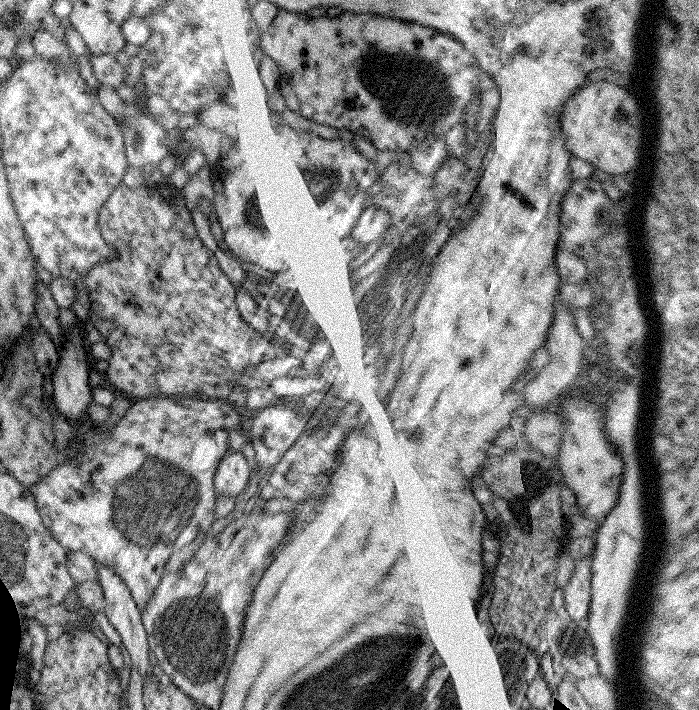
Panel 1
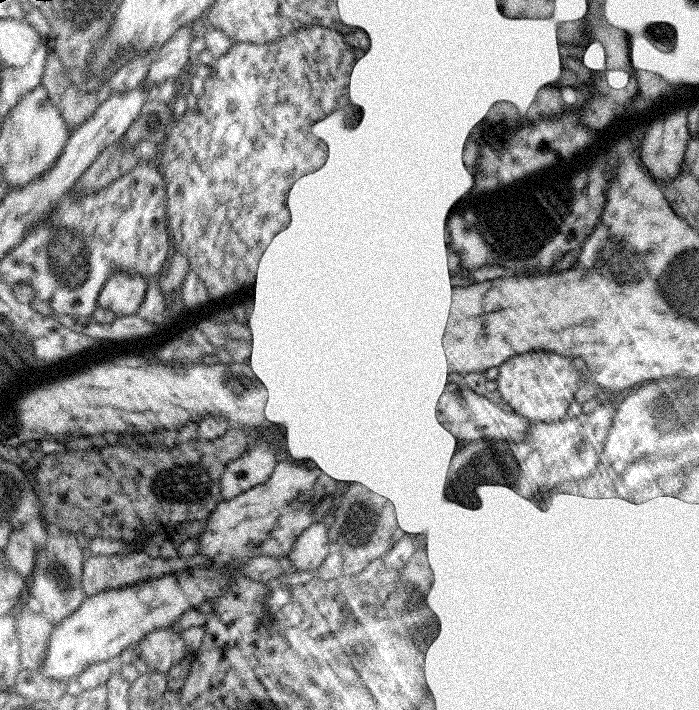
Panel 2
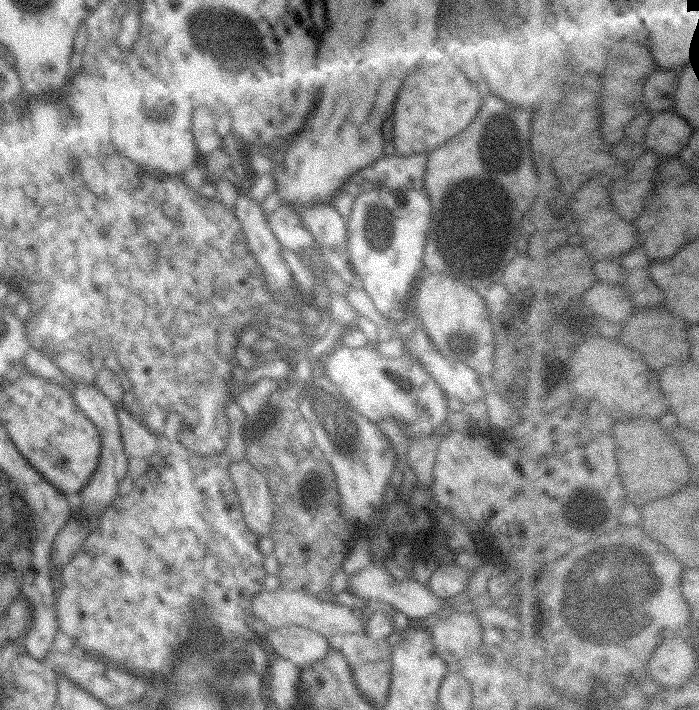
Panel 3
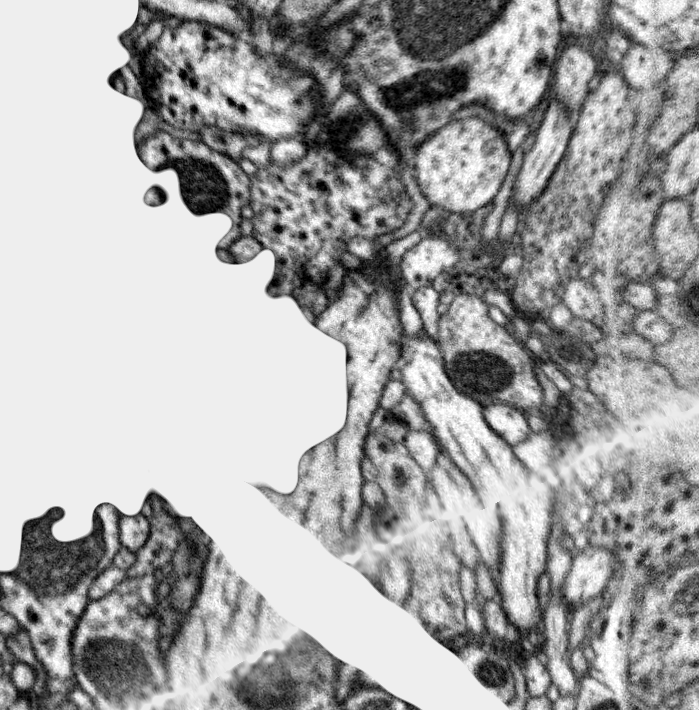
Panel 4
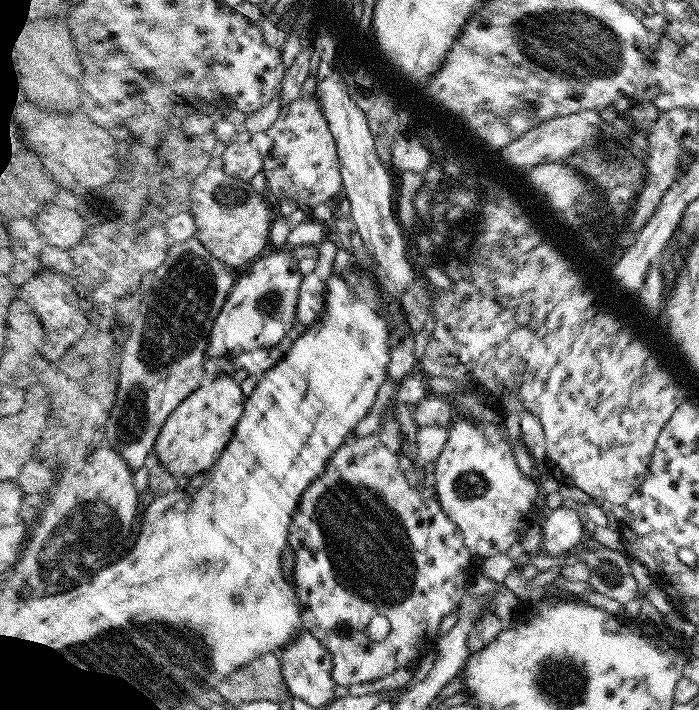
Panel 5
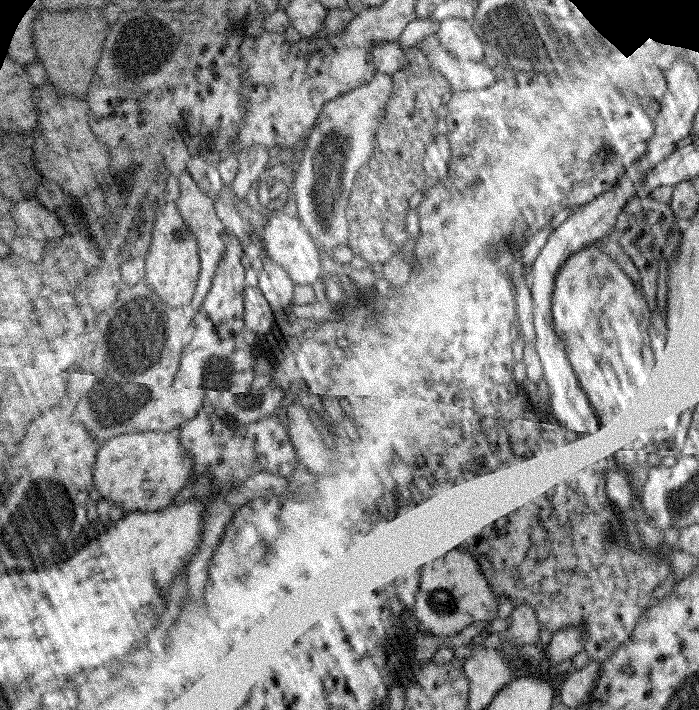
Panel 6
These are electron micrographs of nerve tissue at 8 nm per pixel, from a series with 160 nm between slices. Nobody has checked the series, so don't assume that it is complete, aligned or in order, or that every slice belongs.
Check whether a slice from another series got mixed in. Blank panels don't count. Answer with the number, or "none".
none

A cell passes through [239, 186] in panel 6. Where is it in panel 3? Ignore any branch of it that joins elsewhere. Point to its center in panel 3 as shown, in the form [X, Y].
[422, 451]

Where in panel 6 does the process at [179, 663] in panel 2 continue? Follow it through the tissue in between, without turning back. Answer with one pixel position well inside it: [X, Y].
[304, 13]

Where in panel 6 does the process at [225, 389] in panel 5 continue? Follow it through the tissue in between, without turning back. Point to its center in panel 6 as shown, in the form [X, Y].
[141, 471]

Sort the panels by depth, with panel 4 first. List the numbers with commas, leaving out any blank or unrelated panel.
4, 1, 2, 5, 3, 6

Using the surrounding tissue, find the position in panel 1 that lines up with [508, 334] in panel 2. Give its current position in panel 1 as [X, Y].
[544, 131]

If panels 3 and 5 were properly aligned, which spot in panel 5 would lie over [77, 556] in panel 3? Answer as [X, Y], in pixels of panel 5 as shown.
[575, 94]

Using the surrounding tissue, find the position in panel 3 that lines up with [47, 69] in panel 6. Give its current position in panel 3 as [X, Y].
[672, 445]

